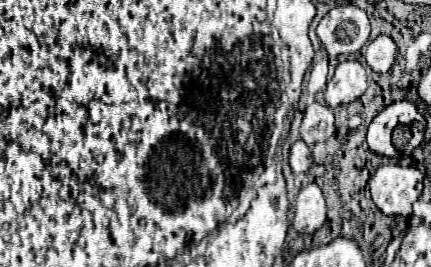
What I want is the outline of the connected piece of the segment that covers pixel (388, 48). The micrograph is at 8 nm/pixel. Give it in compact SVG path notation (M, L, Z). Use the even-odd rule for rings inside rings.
M381 34L367 44L365 60L373 72L389 72L395 62L395 52L397 52L397 46L393 38Z

